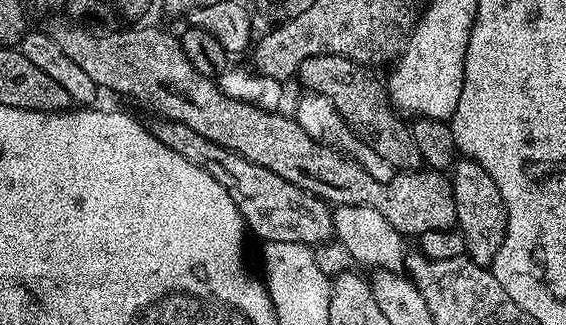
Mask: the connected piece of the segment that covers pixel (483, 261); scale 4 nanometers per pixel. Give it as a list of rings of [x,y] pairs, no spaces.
[[[470,158],[455,162],[451,175],[453,199],[456,202],[458,230],[465,243],[465,256],[478,266],[489,268],[500,251],[507,231],[507,209],[492,177]]]

